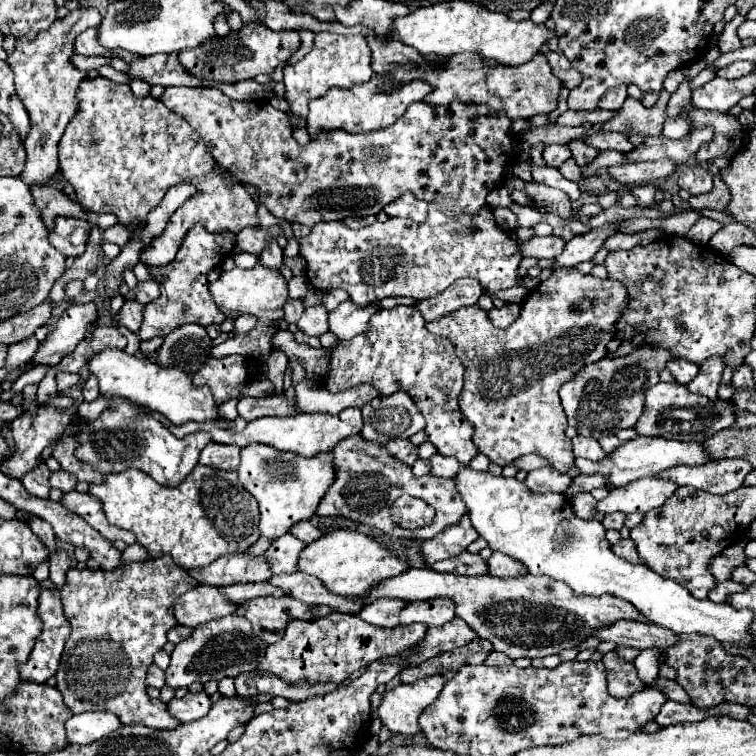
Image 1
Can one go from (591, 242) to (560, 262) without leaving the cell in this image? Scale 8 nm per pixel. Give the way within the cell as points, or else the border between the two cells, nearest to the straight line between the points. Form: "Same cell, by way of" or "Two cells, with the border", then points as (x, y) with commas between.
Same cell, by way of (578, 257)

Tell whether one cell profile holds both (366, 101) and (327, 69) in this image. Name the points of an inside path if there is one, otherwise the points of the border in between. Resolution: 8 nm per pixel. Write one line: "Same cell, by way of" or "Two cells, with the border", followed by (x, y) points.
Two cells, with the border (306, 123), (308, 103), (312, 99), (326, 96), (329, 90), (332, 90), (334, 87), (349, 89), (355, 84), (364, 84), (375, 79)

